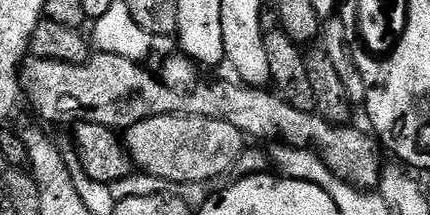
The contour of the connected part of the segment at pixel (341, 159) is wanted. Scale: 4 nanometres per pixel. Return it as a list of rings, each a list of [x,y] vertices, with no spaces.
[[[104,53],[94,54],[83,65],[67,65],[63,61],[47,61],[46,59],[26,58],[21,64],[21,93],[24,102],[30,103],[37,110],[41,119],[49,123],[94,123],[114,129],[127,129],[139,121],[147,121],[151,117],[163,117],[164,115],[198,115],[208,119],[227,121],[235,125],[242,135],[253,139],[271,139],[278,144],[293,147],[309,148],[315,151],[319,158],[325,162],[327,169],[335,177],[339,177],[345,183],[352,183],[362,189],[373,189],[381,182],[382,148],[378,140],[368,130],[356,131],[353,125],[338,125],[328,123],[327,120],[313,111],[295,109],[288,101],[269,89],[260,87],[247,87],[240,82],[233,83],[204,83],[198,82],[192,89],[178,89],[169,87],[156,74],[153,75],[136,59],[107,55]]]

